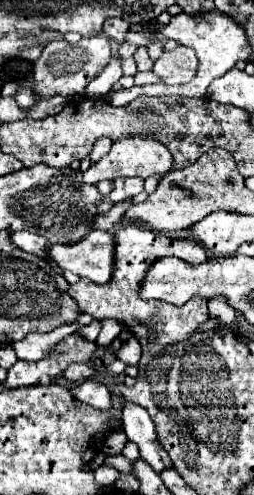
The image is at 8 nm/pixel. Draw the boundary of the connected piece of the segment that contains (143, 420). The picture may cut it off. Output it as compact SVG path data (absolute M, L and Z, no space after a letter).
M123 399L123 431L127 433L129 441L137 443L139 451L141 451L141 457L145 461L149 461L151 467L155 467L155 471L163 471L163 467L169 467L171 461L169 461L169 455L165 453L165 449L159 445L159 439L157 439L157 433L155 433L155 425L153 425L153 419L149 417L149 413Z

